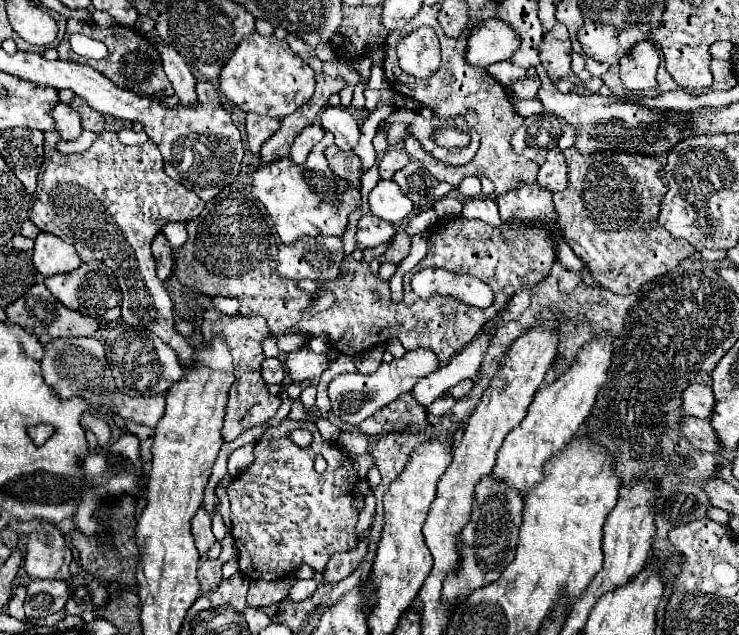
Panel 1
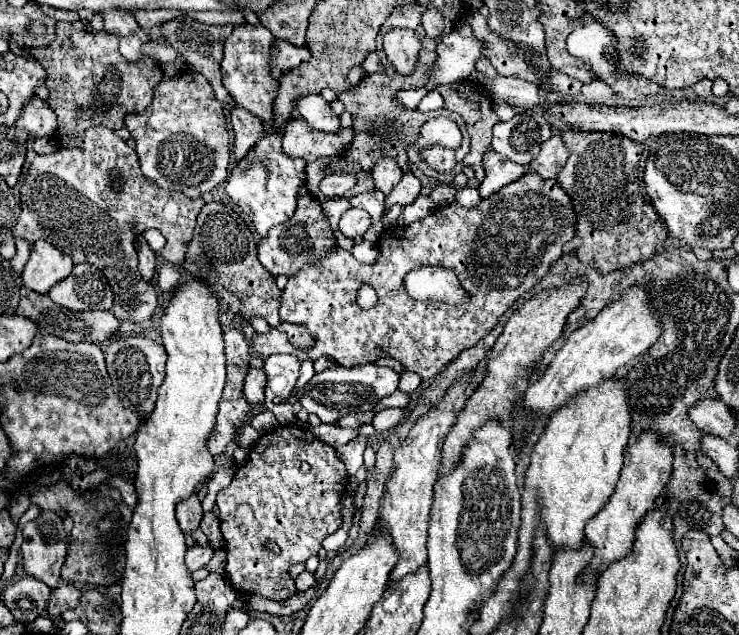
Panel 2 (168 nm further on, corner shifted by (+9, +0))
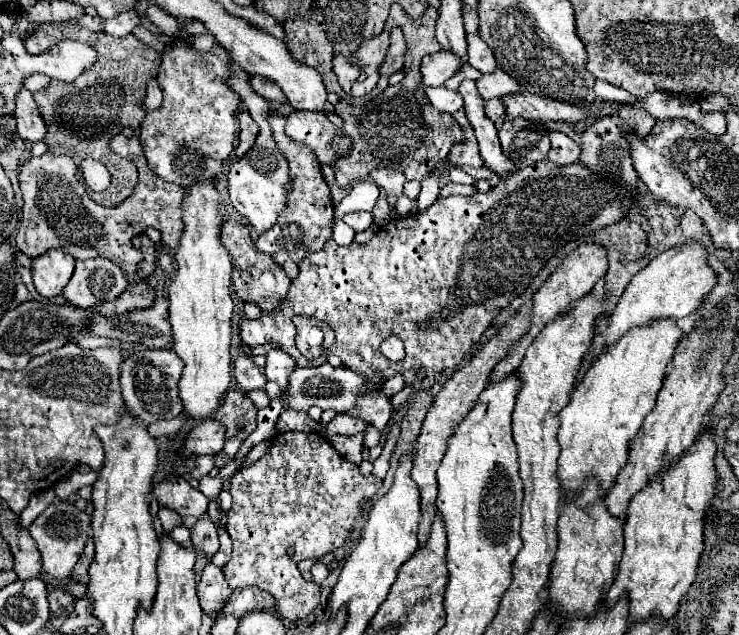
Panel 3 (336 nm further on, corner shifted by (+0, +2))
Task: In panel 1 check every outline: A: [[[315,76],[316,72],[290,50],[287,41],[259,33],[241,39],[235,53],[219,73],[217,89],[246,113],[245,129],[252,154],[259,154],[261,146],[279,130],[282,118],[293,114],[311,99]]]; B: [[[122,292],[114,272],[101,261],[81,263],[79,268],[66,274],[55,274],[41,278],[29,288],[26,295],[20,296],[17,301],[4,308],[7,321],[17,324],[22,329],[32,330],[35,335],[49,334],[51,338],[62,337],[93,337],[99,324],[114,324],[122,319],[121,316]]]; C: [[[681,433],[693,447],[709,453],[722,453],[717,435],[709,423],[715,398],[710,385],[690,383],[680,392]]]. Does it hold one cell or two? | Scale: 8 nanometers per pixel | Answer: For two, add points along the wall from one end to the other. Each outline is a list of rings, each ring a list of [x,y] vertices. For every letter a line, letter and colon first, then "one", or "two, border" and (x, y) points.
A: two, border (246, 114), (249, 112), (259, 113), (262, 116), (275, 117), (279, 121)
B: two, border (39, 281), (65, 306), (87, 314), (99, 323)
C: two, border (682, 415), (691, 414), (708, 419)

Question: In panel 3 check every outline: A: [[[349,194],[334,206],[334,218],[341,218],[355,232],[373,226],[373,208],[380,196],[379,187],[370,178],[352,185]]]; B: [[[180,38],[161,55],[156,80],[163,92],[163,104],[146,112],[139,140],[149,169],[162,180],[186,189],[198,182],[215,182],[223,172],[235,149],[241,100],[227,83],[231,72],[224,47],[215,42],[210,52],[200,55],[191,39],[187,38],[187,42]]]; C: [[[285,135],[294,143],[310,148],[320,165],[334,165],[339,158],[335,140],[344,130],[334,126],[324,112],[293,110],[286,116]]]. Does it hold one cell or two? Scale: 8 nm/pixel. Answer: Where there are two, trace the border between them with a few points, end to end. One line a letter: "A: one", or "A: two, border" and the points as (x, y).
A: two, border (370, 213), (363, 210), (351, 211), (341, 218)
B: one
C: one

